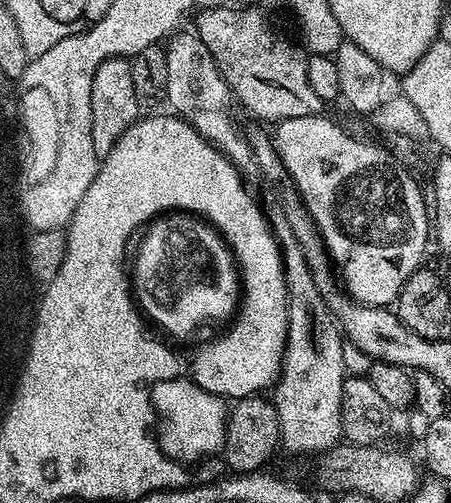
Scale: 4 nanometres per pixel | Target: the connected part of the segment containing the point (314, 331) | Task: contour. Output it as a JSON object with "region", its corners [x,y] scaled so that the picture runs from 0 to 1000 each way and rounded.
{"region":[[[625,416],[596,419],[599,455],[625,493],[625,531],[634,543],[634,610],[639,612],[639,660],[634,662],[634,704],[625,712],[625,740],[603,769],[608,817],[616,823],[616,859],[621,887],[643,903],[712,905],[761,877],[758,861],[758,781],[772,750],[767,738],[767,704],[758,698],[763,674],[756,656],[723,598],[710,588],[710,573],[701,573],[696,545],[683,541],[683,521],[665,501],[665,485],[656,469],[647,469],[647,451],[630,433]]]}

